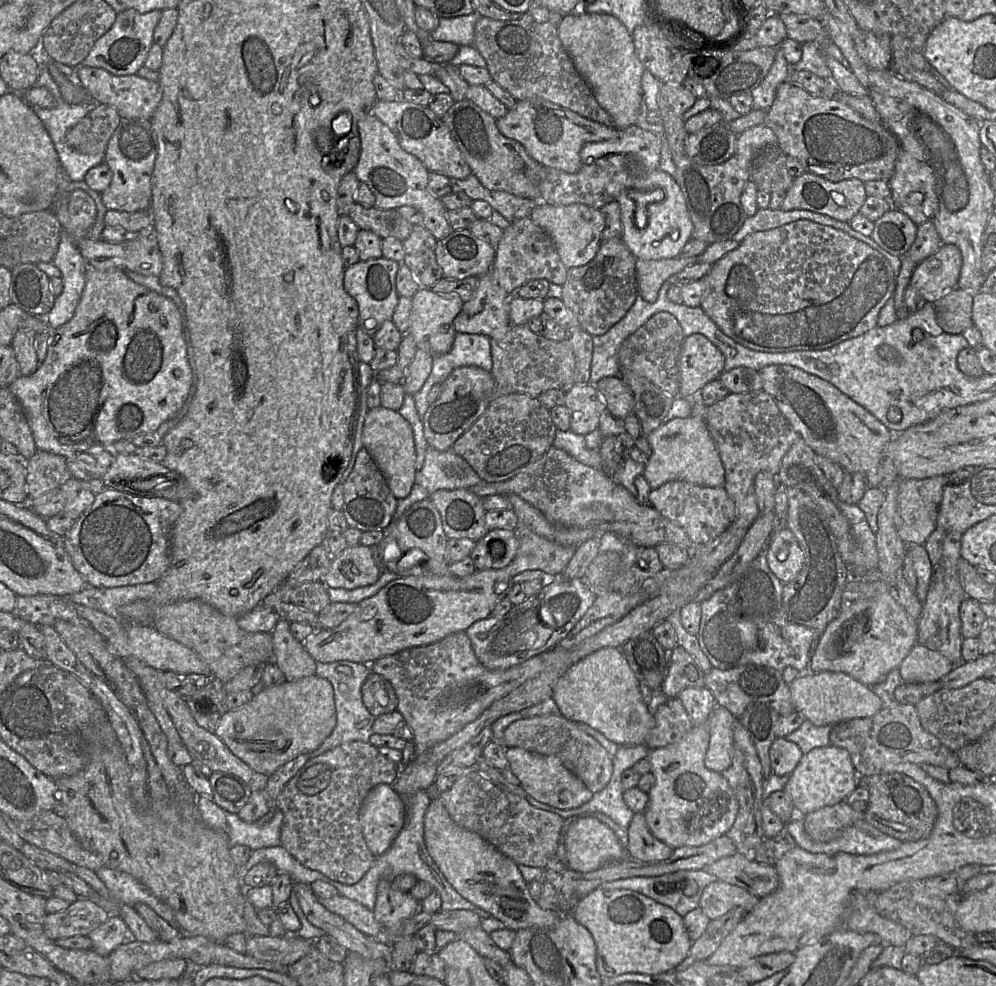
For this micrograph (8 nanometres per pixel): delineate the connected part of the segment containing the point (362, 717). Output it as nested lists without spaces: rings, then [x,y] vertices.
[[[348,660],[330,663],[316,662],[315,675],[327,679],[333,685],[337,722],[335,728],[324,742],[317,749],[309,752],[310,758],[321,755],[347,742],[369,742],[369,738],[373,734],[372,725],[376,717],[365,707],[361,688],[371,673],[370,664],[356,663]]]

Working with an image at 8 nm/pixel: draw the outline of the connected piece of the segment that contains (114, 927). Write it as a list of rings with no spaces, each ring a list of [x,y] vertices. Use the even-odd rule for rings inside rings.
[[[119,915],[108,919],[89,933],[93,947],[91,950],[100,956],[108,956],[129,938],[129,929]]]

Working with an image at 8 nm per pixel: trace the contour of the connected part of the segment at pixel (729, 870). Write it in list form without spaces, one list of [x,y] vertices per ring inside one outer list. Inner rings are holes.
[[[741,853],[721,858],[703,870],[715,875],[720,881],[747,890],[758,898],[771,894],[780,884],[774,865],[761,864],[750,855]]]

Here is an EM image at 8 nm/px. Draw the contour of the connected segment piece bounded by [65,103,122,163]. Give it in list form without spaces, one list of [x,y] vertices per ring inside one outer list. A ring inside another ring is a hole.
[[[93,103],[88,114],[67,131],[65,143],[69,148],[78,153],[103,156],[101,163],[104,163],[108,142],[121,120],[121,116],[113,106]]]

